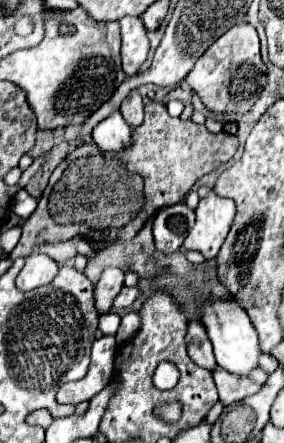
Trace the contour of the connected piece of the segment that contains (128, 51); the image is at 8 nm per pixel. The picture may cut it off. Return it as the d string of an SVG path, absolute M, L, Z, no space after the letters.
M135 16L121 18L119 24L121 24L123 72L127 76L133 76L139 70L139 66L147 60L147 52L149 52L147 30L143 26L143 20Z

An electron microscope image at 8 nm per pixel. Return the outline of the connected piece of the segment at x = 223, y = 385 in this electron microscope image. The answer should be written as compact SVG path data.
M215 366L213 380L215 380L217 390L219 390L219 400L225 406L229 406L237 400L243 400L243 398L255 394L263 386L263 382L267 380L267 374L261 368L255 368L249 372L249 376L239 378L235 374L229 374L221 366Z

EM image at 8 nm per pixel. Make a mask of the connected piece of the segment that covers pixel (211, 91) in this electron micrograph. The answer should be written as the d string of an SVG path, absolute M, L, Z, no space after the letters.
M235 24L207 48L207 52L197 60L195 68L185 80L207 106L207 110L215 114L245 114L257 102L261 88L265 86L265 78L267 68L261 62L257 30L251 24Z

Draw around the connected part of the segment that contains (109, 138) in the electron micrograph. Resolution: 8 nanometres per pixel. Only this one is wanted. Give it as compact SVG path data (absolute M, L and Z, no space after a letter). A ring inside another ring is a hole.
M115 112L93 128L93 140L103 152L117 152L131 144L131 132L133 130L127 126L121 112Z

